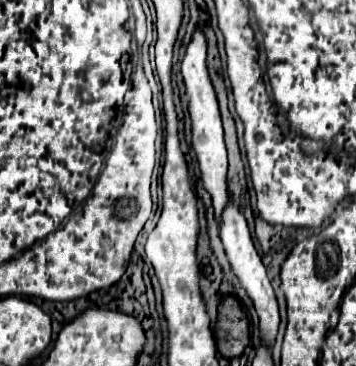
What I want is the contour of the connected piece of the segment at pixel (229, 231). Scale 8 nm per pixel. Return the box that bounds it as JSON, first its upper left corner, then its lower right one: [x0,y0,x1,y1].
[221,198,279,346]

